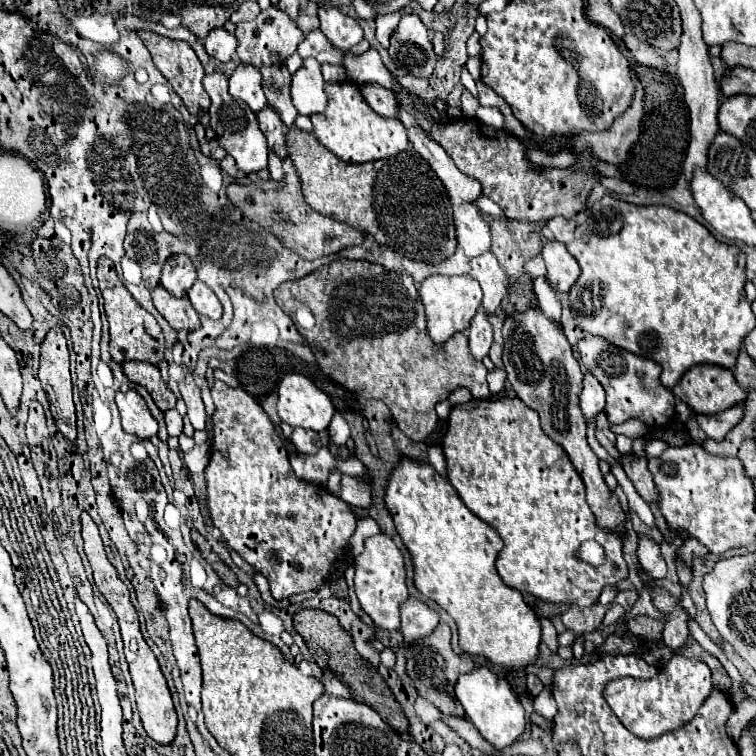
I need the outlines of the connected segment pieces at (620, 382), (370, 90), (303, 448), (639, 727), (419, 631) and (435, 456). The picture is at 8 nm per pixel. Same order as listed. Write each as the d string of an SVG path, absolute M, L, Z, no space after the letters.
M585 334L579 344L579 358L581 364L585 366L587 372L591 372L599 384L605 388L607 392L607 418L611 424L621 424L629 418L637 418L641 422L645 422L649 428L659 428L669 424L669 420L673 418L673 408L675 408L675 396L671 394L671 390L667 390L661 382L661 366L649 358L641 358L635 356L611 342L607 342L605 338L597 338L591 334Z
M365 82L359 86L361 96L365 98L365 102L381 116L387 118L395 118L397 116L397 108L395 108L395 100L393 100L393 92L381 84L371 84Z
M293 428L289 440L297 448L297 452L301 452L301 454L315 454L321 446L319 434L313 430L305 430L305 428Z
M673 656L669 666L661 668L655 678L639 680L625 677L609 682L604 690L604 698L625 728L643 740L651 740L687 724L711 692L711 670L705 662Z
M409 596L399 608L401 608L401 632L405 642L429 636L439 624L439 614L413 596Z
M429 446L429 450L427 450L427 460L429 460L429 464L441 474L441 476L447 476L447 468L445 468L445 456L443 456L443 450L441 450L441 446Z

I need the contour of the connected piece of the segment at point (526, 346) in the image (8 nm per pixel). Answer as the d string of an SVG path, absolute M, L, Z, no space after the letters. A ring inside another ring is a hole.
M531 308L523 314L505 318L503 338L503 368L507 370L507 380L513 386L515 394L525 402L525 406L539 412L543 432L553 438L553 442L563 446L563 450L569 454L575 470L585 482L587 502L597 516L597 526L625 538L627 514L621 510L617 496L607 488L599 470L599 458L593 454L585 438L585 416L579 408L583 372L579 368L579 362L571 354L571 344L567 342L563 330L555 322L547 320L539 308Z

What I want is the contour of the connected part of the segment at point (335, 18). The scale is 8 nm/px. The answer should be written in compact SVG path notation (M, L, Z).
M319 8L319 22L321 22L321 32L327 36L327 40L337 48L337 50L351 50L355 44L359 44L363 40L363 30L361 26L341 14L337 8Z

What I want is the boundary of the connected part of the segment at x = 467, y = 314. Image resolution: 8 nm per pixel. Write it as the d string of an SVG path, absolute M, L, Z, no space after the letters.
M427 276L419 286L419 296L427 314L427 330L435 344L447 342L455 332L463 332L469 328L471 318L475 316L481 304L481 288L479 282L471 276Z

